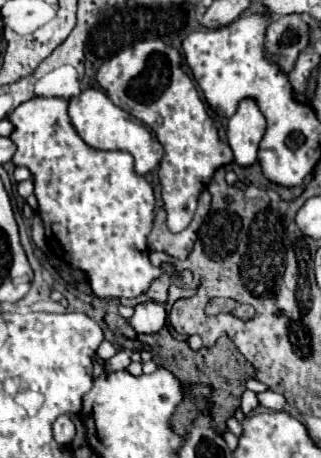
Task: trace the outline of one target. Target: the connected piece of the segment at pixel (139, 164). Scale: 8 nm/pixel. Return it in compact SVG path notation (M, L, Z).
M89 88L89 90L81 92L79 96L71 98L69 100L69 118L71 118L75 132L91 148L129 152L133 156L133 170L137 176L145 176L147 172L151 172L163 156L163 148L161 148L159 140L143 124L131 120L131 116L125 110L121 110L119 106L115 106L109 100L109 96L101 90Z

